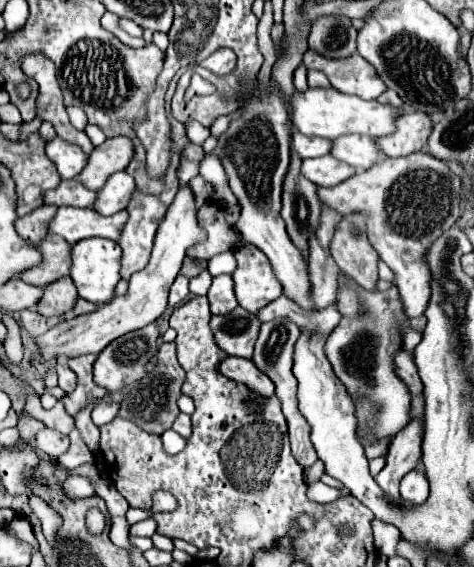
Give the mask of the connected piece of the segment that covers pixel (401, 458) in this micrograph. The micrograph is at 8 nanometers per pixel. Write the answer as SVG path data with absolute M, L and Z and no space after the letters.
M414 418L406 424L406 428L402 428L394 436L394 440L388 448L386 466L376 476L376 482L386 492L386 498L394 504L406 504L398 494L398 486L400 486L400 480L404 478L404 474L408 474L410 470L420 466L422 440L424 440L424 424L422 424L422 420Z

